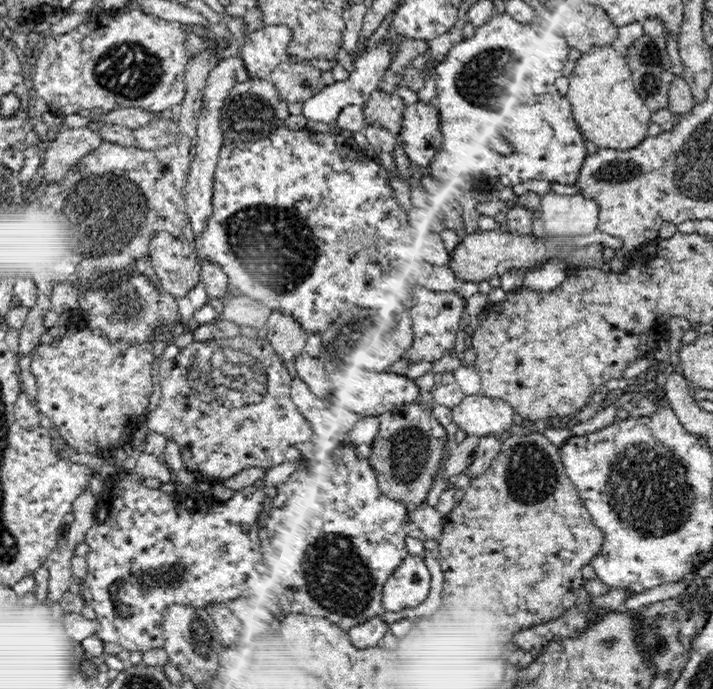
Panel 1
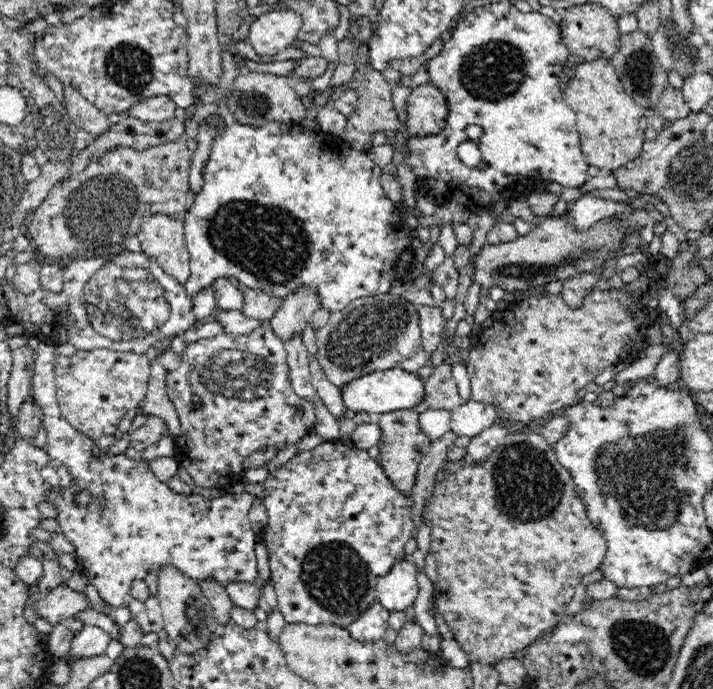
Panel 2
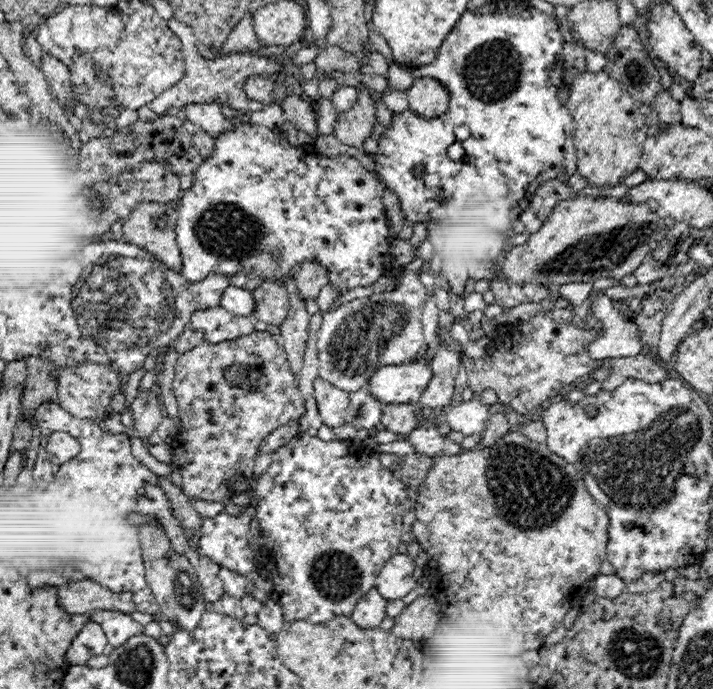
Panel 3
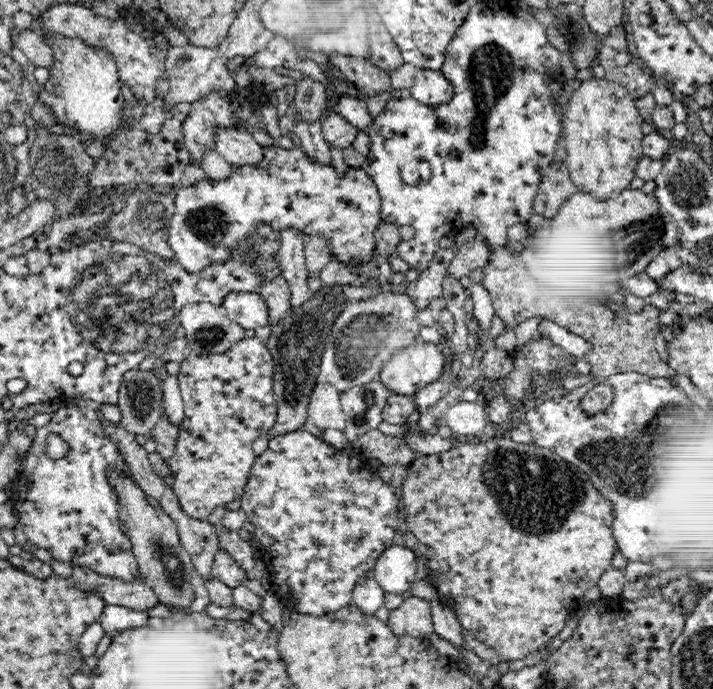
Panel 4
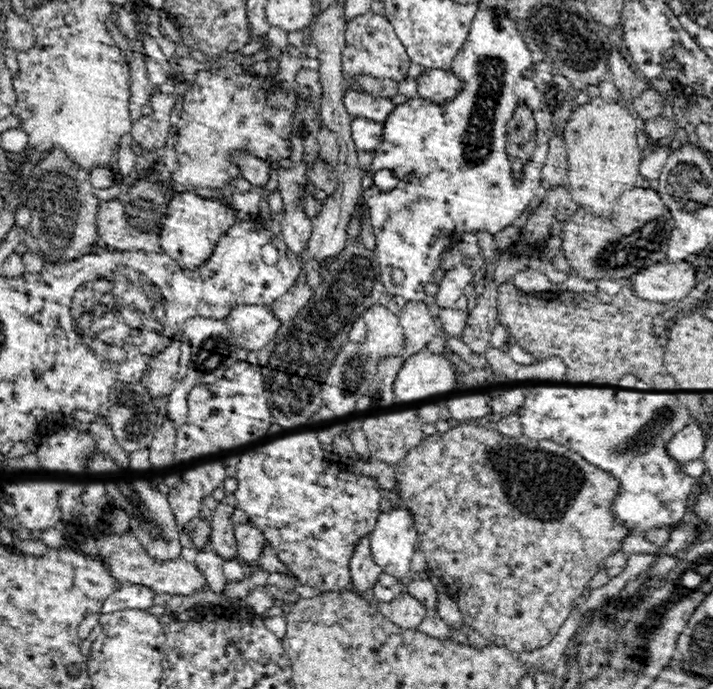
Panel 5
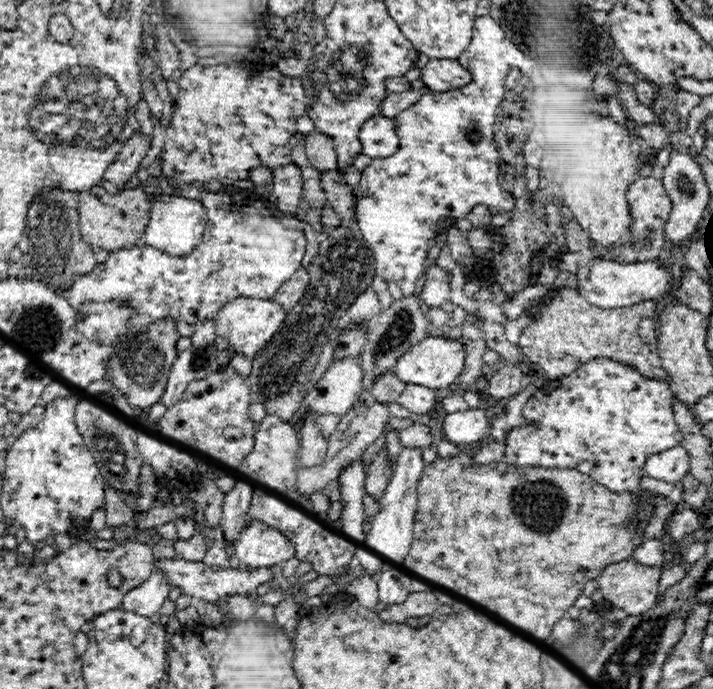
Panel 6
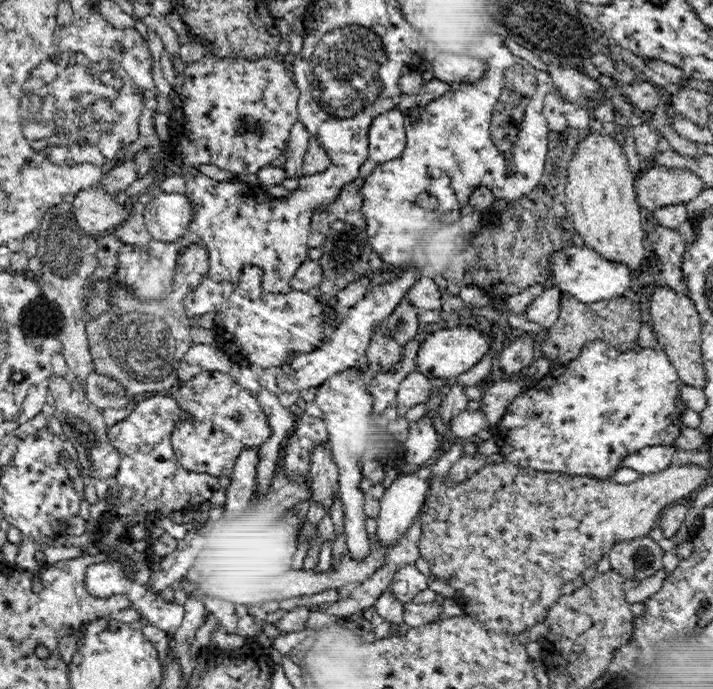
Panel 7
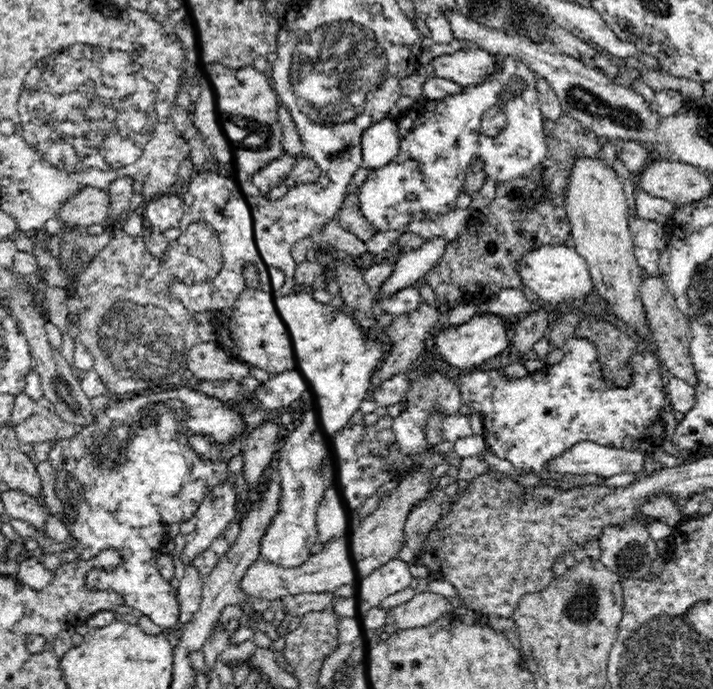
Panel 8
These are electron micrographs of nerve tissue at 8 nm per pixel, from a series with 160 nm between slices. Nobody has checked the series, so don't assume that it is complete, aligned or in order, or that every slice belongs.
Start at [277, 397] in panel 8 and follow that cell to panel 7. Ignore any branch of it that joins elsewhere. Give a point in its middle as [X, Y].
[350, 339]

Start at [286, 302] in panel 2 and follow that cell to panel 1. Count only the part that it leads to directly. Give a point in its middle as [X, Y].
[284, 333]

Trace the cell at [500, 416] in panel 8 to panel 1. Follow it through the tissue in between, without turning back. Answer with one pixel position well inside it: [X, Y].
[646, 482]

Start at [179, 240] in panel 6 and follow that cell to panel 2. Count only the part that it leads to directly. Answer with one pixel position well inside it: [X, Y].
[282, 208]

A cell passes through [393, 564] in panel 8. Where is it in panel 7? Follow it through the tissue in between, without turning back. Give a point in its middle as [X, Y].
[408, 581]

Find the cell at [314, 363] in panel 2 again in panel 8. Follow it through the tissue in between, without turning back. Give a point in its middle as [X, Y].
[334, 516]

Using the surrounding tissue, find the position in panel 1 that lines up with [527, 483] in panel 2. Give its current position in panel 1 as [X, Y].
[530, 478]

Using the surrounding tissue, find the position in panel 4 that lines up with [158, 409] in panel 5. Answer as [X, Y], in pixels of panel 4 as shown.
[156, 392]

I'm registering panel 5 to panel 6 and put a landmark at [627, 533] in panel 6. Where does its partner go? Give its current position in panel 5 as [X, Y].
[632, 513]

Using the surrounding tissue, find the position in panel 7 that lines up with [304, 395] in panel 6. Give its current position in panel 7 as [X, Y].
[310, 385]

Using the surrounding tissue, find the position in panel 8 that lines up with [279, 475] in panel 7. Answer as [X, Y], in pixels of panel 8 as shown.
[294, 471]

